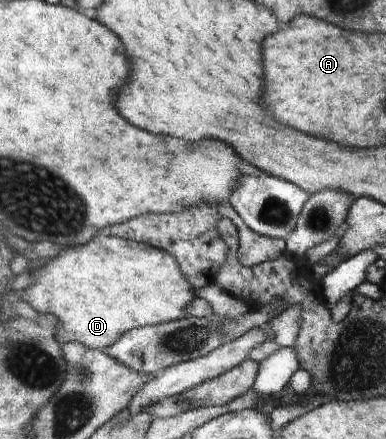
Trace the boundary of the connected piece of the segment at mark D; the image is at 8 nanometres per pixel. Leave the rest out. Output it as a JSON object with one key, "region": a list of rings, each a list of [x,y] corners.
{"region":[[[100,234],[96,236],[93,240],[89,241],[87,244],[79,245],[76,247],[65,248],[62,254],[53,261],[47,264],[33,266],[31,271],[35,276],[34,282],[25,290],[23,290],[24,300],[29,302],[31,306],[38,310],[39,313],[51,313],[58,318],[60,326],[58,327],[58,332],[56,333],[56,338],[61,344],[65,344],[69,341],[77,342],[82,344],[84,347],[89,347],[90,349],[97,349],[104,351],[109,349],[114,343],[120,340],[128,331],[137,329],[145,325],[160,325],[161,323],[168,323],[171,321],[179,321],[182,318],[189,316],[187,313],[187,308],[191,304],[191,300],[197,297],[197,288],[193,288],[192,284],[186,280],[184,277],[184,272],[180,269],[180,264],[178,260],[167,251],[162,251],[154,246],[149,246],[137,241],[130,241],[129,239],[124,239],[116,236],[106,236]]]}

